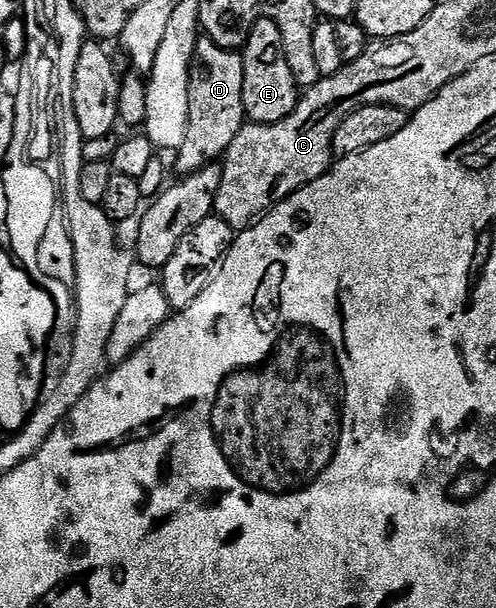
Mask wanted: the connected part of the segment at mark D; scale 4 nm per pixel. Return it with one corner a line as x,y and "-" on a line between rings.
204,39
199,42
198,52
194,58
194,64
192,66
192,81
190,83
190,115
188,116
188,126
186,127
186,143
182,143
182,147
175,154
176,157
176,169
177,174
187,175
194,173
199,169
206,167
207,165
219,162
223,158
224,154
228,152
228,148
234,139
238,135
238,131
246,124
246,118
244,115
244,58
239,52
223,49
218,47
213,41

